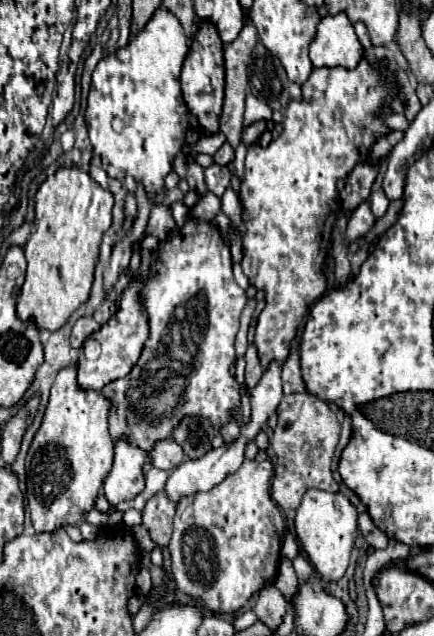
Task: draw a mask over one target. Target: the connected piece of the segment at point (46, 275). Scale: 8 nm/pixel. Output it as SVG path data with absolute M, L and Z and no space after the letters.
M62 167L40 185L36 193L36 233L30 235L24 247L28 269L16 309L22 321L34 321L38 329L58 331L66 325L68 317L88 301L102 233L112 223L112 203L112 193L104 191L96 181L90 179L88 173L80 171L78 167Z

